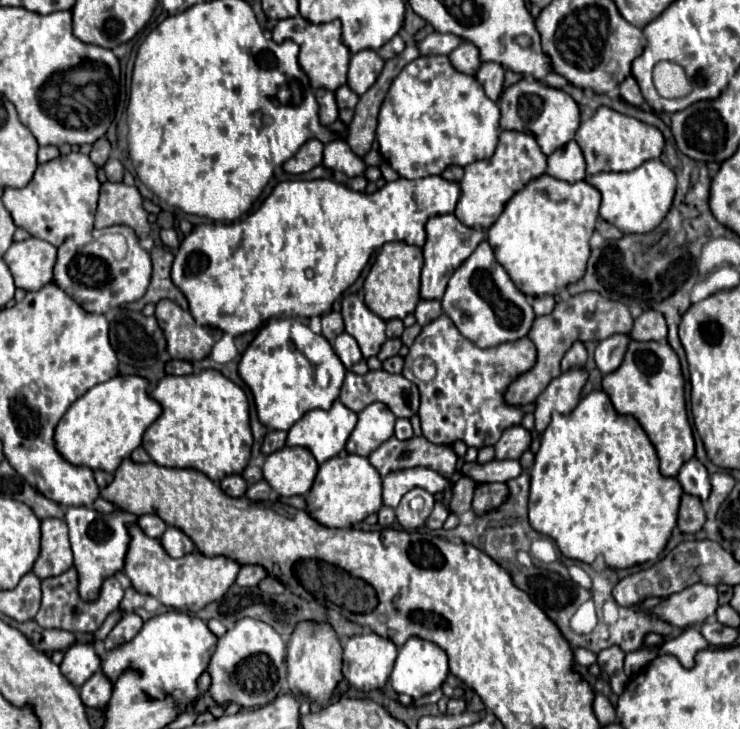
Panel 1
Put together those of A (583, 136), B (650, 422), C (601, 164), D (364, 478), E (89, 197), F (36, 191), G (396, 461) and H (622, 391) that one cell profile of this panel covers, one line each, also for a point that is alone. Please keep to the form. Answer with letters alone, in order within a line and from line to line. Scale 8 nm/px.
A C
B H
D
E F
G

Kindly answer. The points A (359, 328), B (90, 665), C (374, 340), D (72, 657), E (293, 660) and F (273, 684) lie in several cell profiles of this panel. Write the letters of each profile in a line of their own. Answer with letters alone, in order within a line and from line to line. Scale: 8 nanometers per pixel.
A C
B D
E
F

